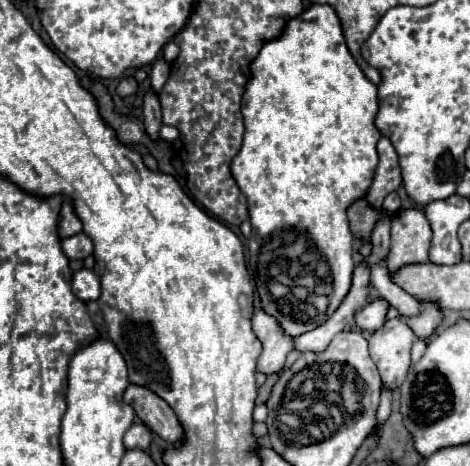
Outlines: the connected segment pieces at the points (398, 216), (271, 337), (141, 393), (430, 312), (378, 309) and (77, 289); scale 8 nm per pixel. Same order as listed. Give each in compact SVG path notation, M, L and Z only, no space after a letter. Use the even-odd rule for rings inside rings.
M403 209L395 213L391 223L391 251L387 257L389 271L405 265L429 261L431 227L419 209Z
M257 309L253 315L253 333L263 345L261 357L257 361L257 371L271 375L279 373L285 365L287 353L293 351L293 339L289 335L281 335L281 327L277 327L277 319L265 315L265 311Z
M129 385L123 399L127 405L131 405L135 409L141 423L145 423L161 439L165 439L171 445L175 445L183 439L183 427L181 427L177 415L161 397L153 395L153 391L149 391L145 387Z
M419 301L419 305L421 305L421 311L419 311L419 315L415 315L415 317L405 317L405 315L401 315L397 309L391 309L387 317L389 317L389 319L395 319L395 317L401 319L405 325L409 325L409 327L413 329L415 337L423 339L423 337L433 335L435 329L441 327L445 315L443 315L441 307L439 307L437 303L433 303L433 301Z
M373 299L361 311L357 311L355 323L357 323L357 327L361 331L373 333L373 331L377 331L377 329L381 329L385 325L387 311L389 311L387 299Z
M81 269L75 273L73 277L73 293L79 301L87 303L87 301L97 301L99 295L101 295L101 285L99 285L99 279L93 271L89 269Z

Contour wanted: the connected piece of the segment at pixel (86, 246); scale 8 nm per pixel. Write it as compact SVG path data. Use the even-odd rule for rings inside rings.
M77 233L73 237L67 237L61 241L61 247L65 251L65 255L71 261L83 261L87 255L91 255L93 251L93 241L85 235L85 233Z

